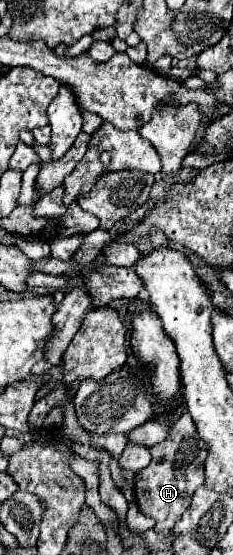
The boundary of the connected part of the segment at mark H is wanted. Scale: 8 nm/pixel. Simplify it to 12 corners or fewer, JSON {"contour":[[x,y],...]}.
{"contour":[[181,414],[135,474],[135,502],[171,536],[205,482],[207,444]]}

